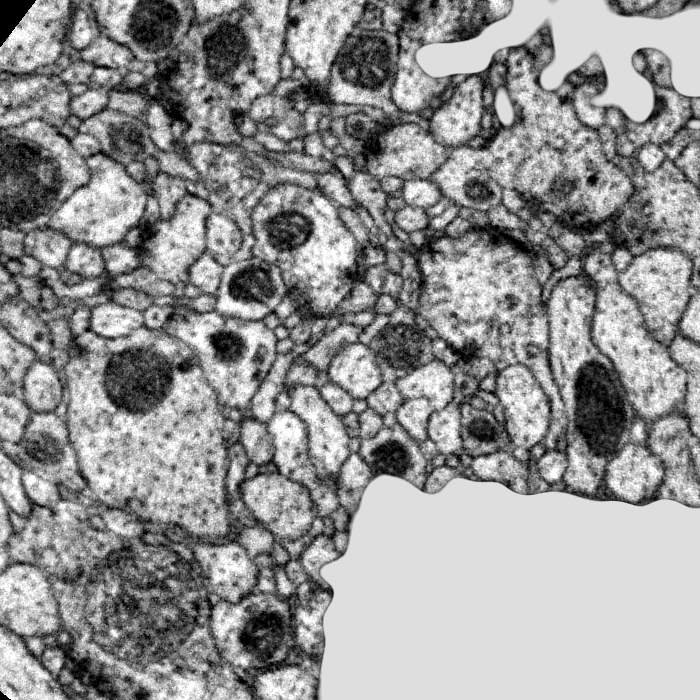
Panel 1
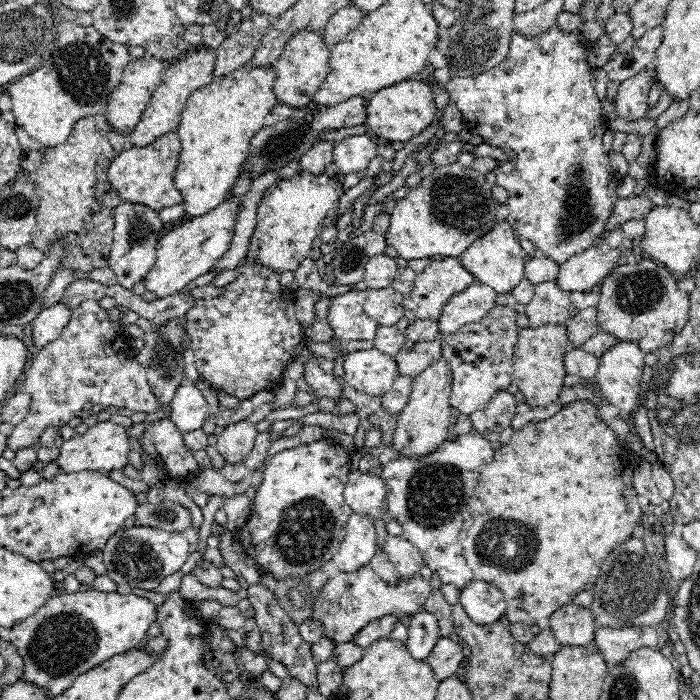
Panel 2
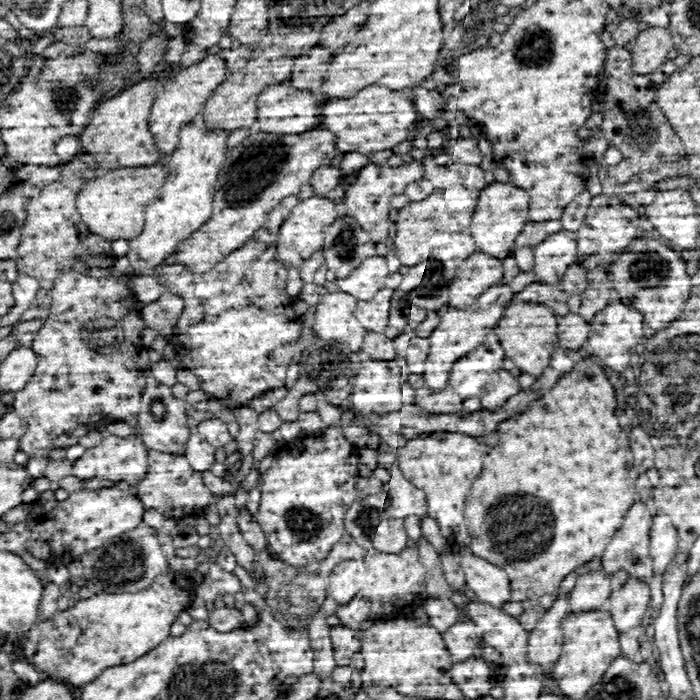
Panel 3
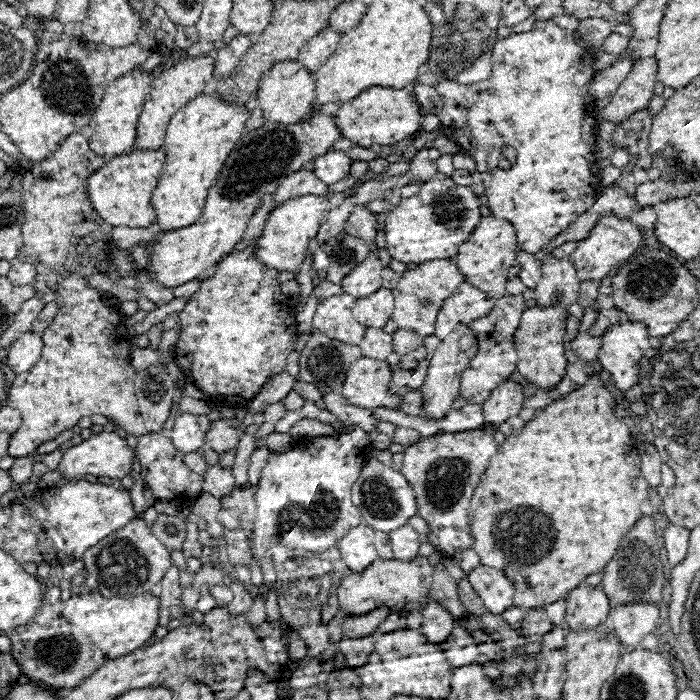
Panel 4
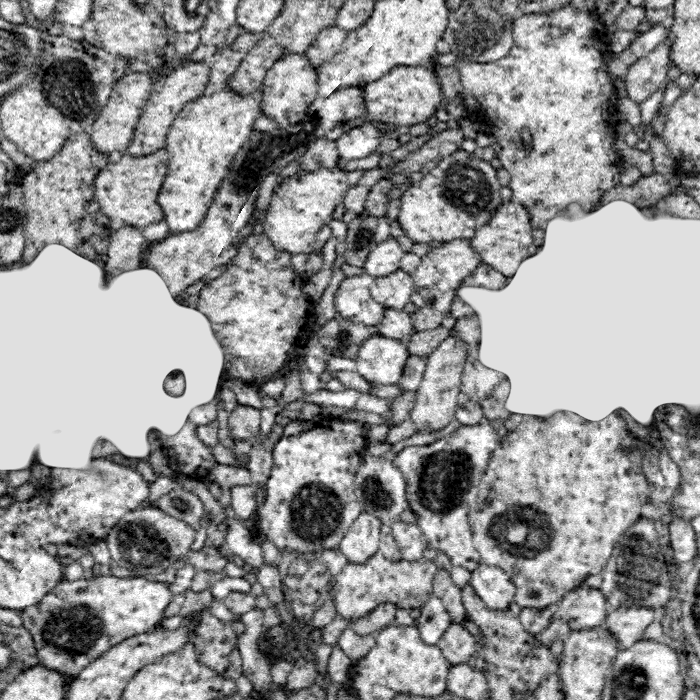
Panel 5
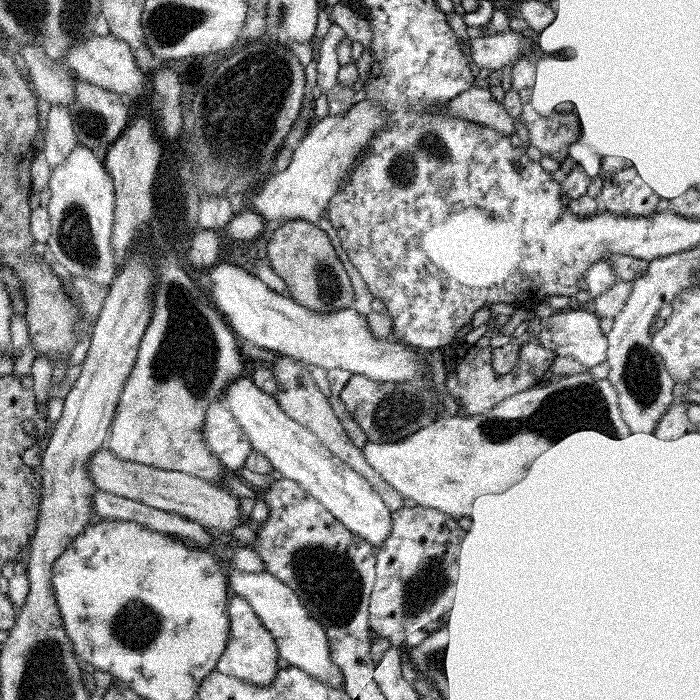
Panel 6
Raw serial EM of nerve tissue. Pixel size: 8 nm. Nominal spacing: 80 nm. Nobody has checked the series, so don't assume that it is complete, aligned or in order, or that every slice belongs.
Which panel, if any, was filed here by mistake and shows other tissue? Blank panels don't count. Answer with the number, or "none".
6

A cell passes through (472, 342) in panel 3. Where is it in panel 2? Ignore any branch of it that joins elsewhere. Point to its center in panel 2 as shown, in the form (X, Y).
(424, 425)

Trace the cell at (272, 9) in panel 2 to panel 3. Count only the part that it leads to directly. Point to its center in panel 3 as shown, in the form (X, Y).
(249, 23)

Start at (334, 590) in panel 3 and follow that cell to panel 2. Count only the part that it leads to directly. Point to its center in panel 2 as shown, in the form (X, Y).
(358, 547)

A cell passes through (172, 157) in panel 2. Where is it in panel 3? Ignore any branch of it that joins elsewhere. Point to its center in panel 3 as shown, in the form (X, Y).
(113, 206)

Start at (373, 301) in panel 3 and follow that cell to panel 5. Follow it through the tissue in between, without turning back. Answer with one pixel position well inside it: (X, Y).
(396, 290)

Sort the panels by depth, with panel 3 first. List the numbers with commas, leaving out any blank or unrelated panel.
3, 1, 4, 5, 2

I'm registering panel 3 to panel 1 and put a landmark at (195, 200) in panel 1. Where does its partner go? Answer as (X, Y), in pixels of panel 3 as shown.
(338, 619)

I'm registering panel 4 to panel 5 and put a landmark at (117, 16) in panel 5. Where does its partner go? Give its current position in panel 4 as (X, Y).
(118, 12)

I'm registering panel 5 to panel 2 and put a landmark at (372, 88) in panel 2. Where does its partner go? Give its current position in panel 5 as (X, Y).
(381, 75)

